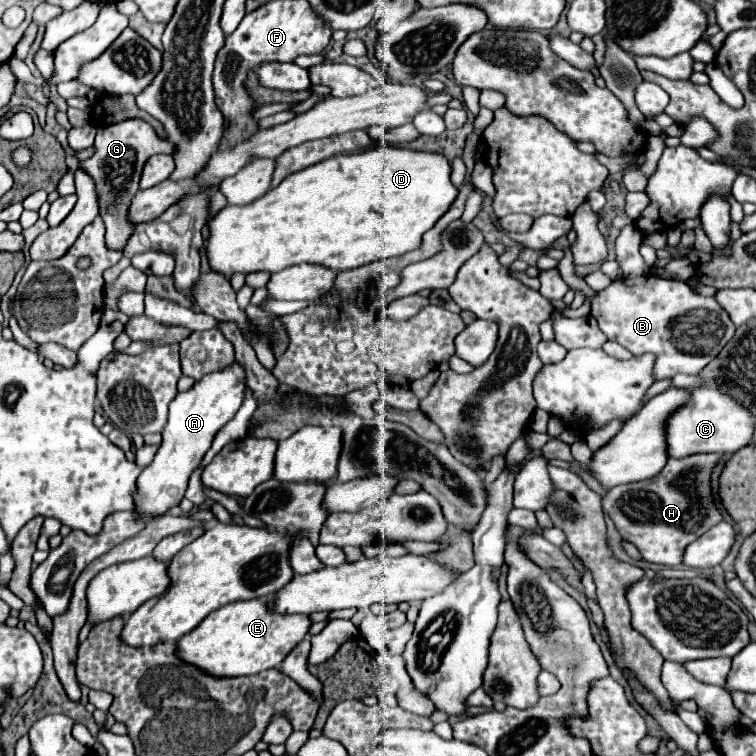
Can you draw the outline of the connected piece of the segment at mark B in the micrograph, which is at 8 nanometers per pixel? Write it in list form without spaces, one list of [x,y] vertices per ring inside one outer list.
[[[656,274],[618,278],[592,300],[592,316],[608,340],[618,342],[634,356],[656,354],[656,380],[676,374],[698,374],[734,336],[728,312],[714,296],[702,296],[684,282],[662,280]]]

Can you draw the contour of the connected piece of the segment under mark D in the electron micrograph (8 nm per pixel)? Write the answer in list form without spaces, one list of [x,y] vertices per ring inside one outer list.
[[[378,146],[374,150],[366,150],[360,154],[340,154],[340,156],[332,156],[324,162],[318,162],[316,166],[308,166],[308,170],[302,170],[300,174],[290,174],[288,178],[284,178],[284,182],[280,182],[278,188],[270,188],[264,196],[260,196],[258,200],[246,204],[246,206],[224,206],[218,214],[214,214],[208,222],[208,238],[206,238],[206,258],[210,268],[216,274],[222,274],[224,278],[232,278],[236,272],[240,274],[250,274],[250,272],[280,272],[288,266],[294,264],[320,264],[320,266],[328,266],[330,270],[342,272],[342,270],[352,270],[376,260],[386,260],[392,256],[402,256],[404,252],[414,250],[416,246],[420,246],[422,234],[426,230],[430,230],[436,224],[436,218],[440,218],[444,214],[444,210],[450,208],[452,200],[456,198],[458,188],[452,184],[450,180],[450,164],[442,154],[430,154],[430,152],[414,152],[414,150],[404,150],[404,148],[394,148],[394,146]]]

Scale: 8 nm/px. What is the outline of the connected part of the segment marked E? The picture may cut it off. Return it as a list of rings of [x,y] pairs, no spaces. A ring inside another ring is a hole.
[[[250,600],[250,602],[232,602],[232,606],[224,606],[220,610],[214,610],[208,614],[192,634],[186,634],[176,644],[176,656],[182,662],[188,662],[192,666],[200,666],[206,674],[212,674],[214,678],[238,678],[238,676],[254,676],[270,668],[278,668],[280,662],[286,658],[286,654],[308,636],[310,620],[304,614],[292,614],[292,616],[280,616],[268,608],[268,602],[262,600]]]

